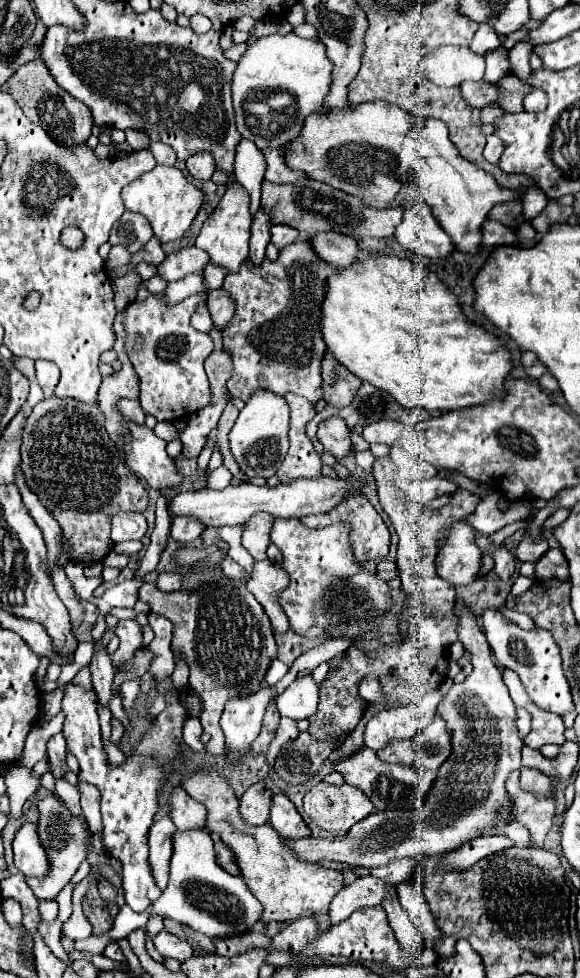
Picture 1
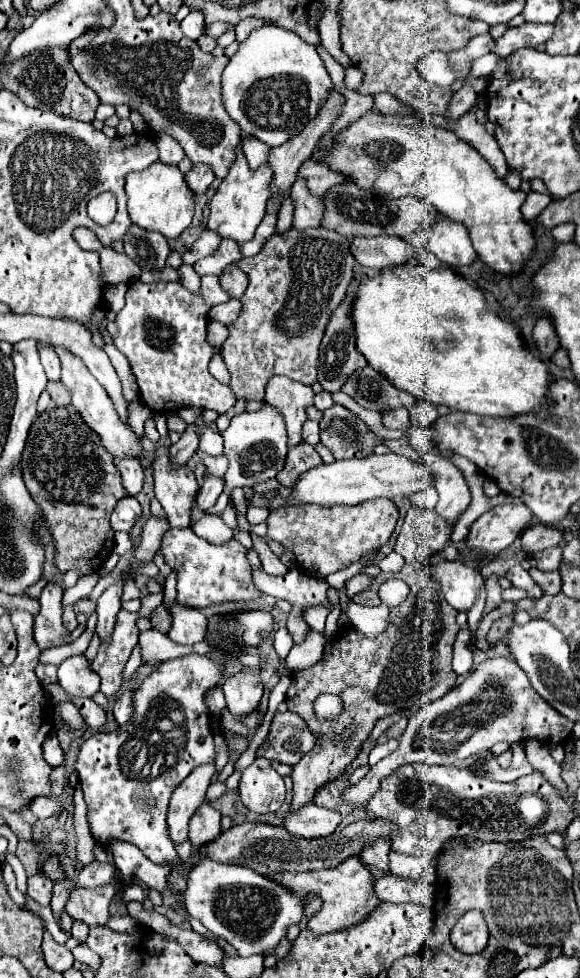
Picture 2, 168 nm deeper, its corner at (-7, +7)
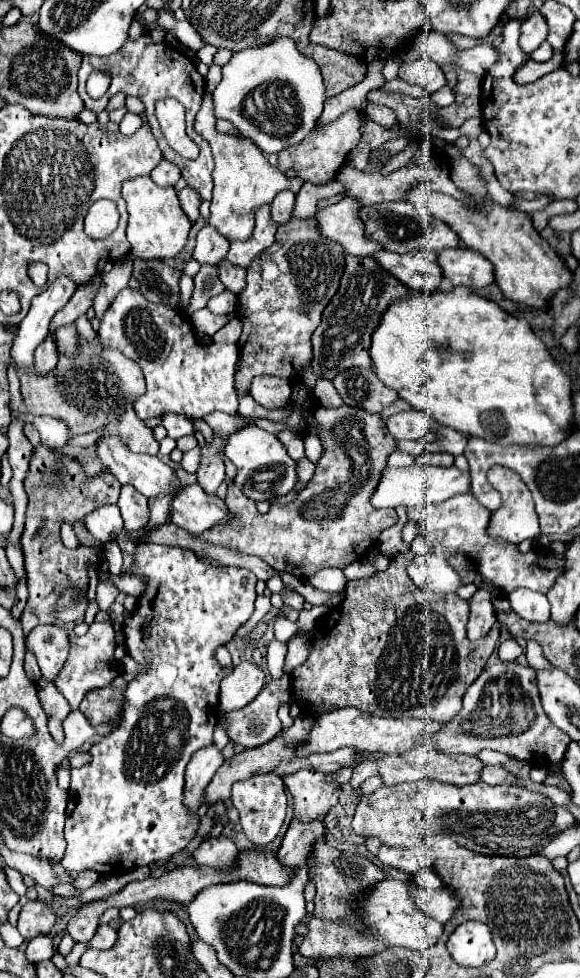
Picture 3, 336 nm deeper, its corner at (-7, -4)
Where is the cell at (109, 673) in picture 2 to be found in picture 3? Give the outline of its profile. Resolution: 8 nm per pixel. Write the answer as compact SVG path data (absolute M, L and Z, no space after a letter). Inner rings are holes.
M111 621L103 623L91 623L87 635L83 637L73 637L71 639L71 653L59 675L55 677L57 689L63 693L63 697L69 701L71 709L75 711L85 693L93 689L101 689L111 685L111 681L121 673L121 663L115 659L115 629Z

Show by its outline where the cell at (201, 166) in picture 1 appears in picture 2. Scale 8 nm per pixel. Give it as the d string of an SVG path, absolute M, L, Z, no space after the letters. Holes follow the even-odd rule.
M203 164L193 166L187 174L185 174L185 182L191 188L193 194L205 194L209 184L215 180L215 174L209 168L203 168Z

